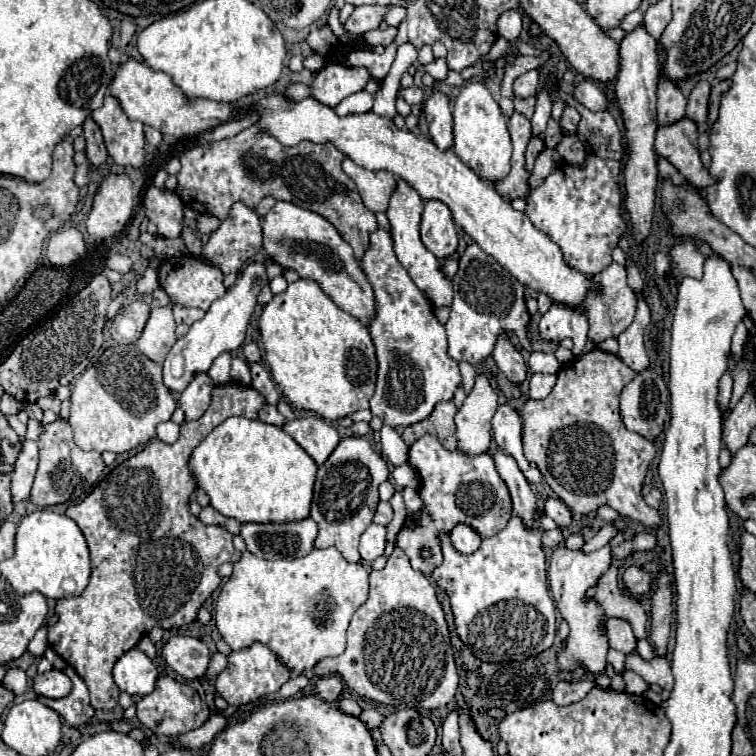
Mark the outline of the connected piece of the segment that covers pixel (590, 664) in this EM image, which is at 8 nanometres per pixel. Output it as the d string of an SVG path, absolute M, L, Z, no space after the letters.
M610 544L596 552L582 552L582 550L568 550L566 546L558 546L548 564L548 580L554 602L562 614L562 618L570 624L570 634L564 648L558 652L558 670L560 672L574 672L578 666L586 668L592 674L600 674L606 668L606 654L608 654L608 636L604 630L606 614L600 602L592 596L588 598L586 592L596 586L598 578L610 568Z

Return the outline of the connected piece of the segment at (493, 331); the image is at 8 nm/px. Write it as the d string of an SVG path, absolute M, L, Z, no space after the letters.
M470 244L462 258L456 276L452 278L454 302L452 312L446 322L448 332L448 352L460 362L466 360L470 364L484 362L498 340L500 334L516 334L520 342L526 338L526 328L530 322L530 314L524 302L524 286L490 254L486 254L478 244Z

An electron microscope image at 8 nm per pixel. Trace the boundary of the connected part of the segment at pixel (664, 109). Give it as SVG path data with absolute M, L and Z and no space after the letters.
M660 76L658 80L658 126L670 126L686 116L686 98L678 90L678 86Z

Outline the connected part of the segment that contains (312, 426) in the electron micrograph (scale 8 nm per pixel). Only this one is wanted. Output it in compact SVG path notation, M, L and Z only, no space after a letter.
M296 418L292 422L286 422L282 430L290 434L318 466L328 460L330 452L334 452L340 442L336 428L318 418Z

